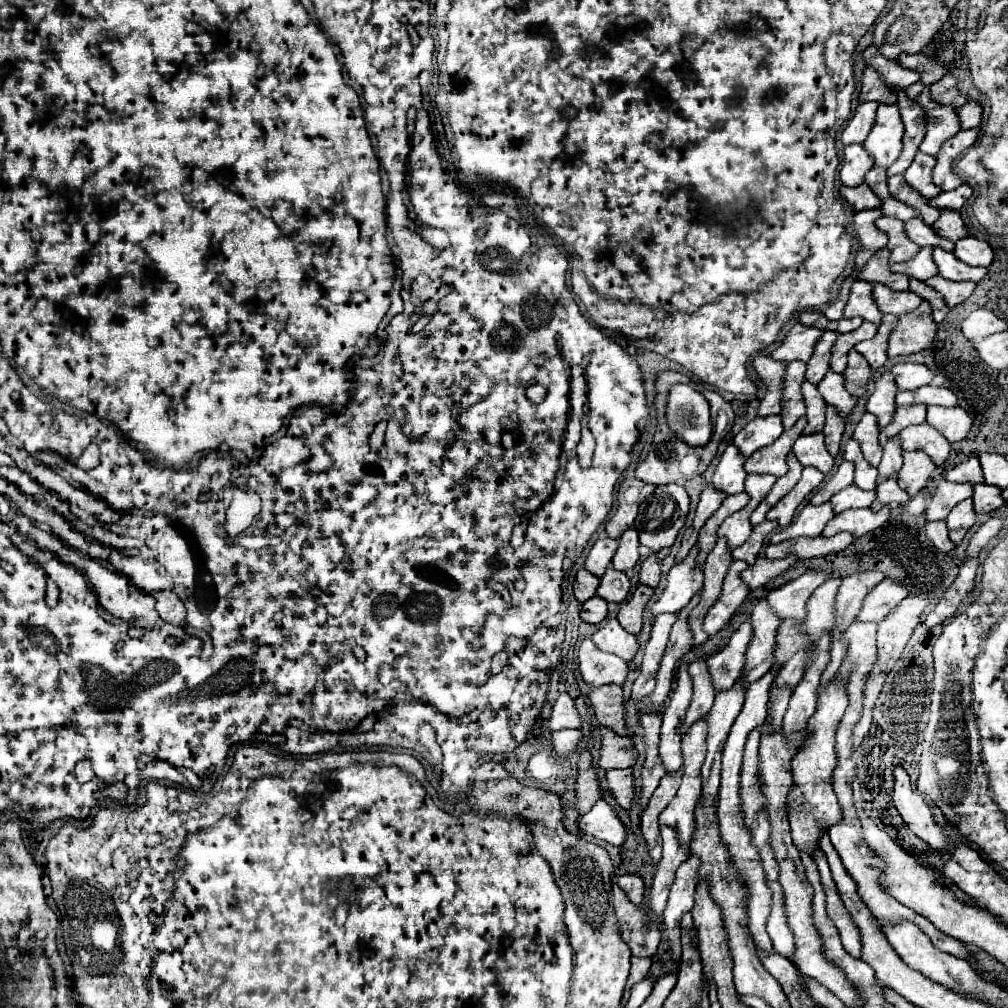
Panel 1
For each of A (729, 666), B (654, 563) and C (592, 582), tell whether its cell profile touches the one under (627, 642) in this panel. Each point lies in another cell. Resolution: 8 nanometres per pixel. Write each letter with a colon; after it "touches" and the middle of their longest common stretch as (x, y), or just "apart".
A: apart
B: apart
C: apart

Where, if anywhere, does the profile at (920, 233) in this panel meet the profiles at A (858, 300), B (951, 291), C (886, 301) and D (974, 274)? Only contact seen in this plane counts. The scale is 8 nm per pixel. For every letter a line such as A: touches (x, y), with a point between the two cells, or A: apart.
A: apart
B: apart
C: apart
D: touches (943, 248)

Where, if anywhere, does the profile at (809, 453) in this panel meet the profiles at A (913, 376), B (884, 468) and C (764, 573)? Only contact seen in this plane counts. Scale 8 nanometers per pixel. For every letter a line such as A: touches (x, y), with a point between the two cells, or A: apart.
A: apart
B: apart
C: apart

